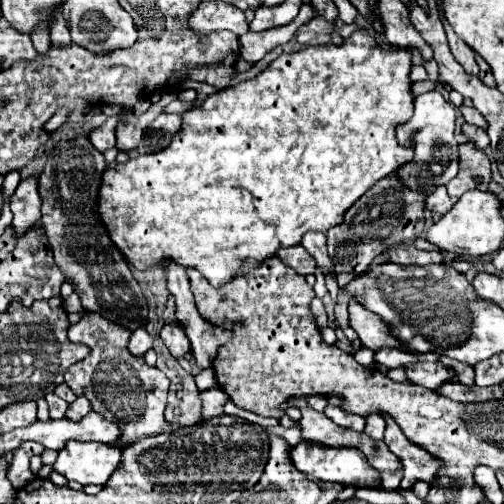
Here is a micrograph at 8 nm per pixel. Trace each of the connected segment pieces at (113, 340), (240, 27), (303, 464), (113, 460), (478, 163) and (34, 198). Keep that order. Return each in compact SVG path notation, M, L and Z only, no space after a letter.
M86 313L80 317L76 325L68 329L68 339L72 343L82 343L90 347L90 355L84 361L74 363L66 373L66 383L74 391L74 395L84 395L90 399L92 409L98 409L110 421L118 421L122 425L120 441L134 441L144 435L154 435L172 429L164 419L166 393L168 393L168 377L156 369L148 367L142 357L134 357L128 351L130 331L122 329L122 325L114 325L98 313Z
M202 1L200 7L190 15L190 27L196 33L212 31L232 31L236 35L248 33L248 23L244 13L224 1Z
M300 441L296 447L290 449L290 461L298 471L312 475L320 481L334 481L354 487L372 487L378 483L378 475L380 475L376 469L370 469L366 457L362 457L358 449L326 449L322 445L308 441Z
M70 441L58 451L58 459L54 461L54 471L62 473L66 479L76 481L86 487L86 467L88 483L104 485L110 479L110 473L120 465L120 449L106 443L76 443Z
M474 143L460 145L460 171L454 181L446 185L452 201L460 199L466 191L480 189L486 191L490 183L490 161L484 151L476 149Z
M28 177L20 181L16 193L12 195L10 209L12 209L12 229L14 237L22 237L30 227L40 223L40 195L38 195L38 183L36 177Z

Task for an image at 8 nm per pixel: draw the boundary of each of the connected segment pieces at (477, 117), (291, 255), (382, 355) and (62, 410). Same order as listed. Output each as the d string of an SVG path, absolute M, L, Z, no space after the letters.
M460 107L460 111L462 111L462 115L464 115L464 119L466 119L466 123L472 123L472 125L476 125L476 127L482 127L482 129L486 129L486 119L474 109L474 107Z
M296 245L290 249L280 249L278 257L282 261L286 261L286 265L290 265L300 275L310 275L316 271L316 261L310 257L310 253L302 245Z
M383 347L374 354L374 360L383 364L387 369L396 369L408 363L436 362L438 358L435 352L412 355L389 347Z
M46 393L46 401L48 401L48 411L50 411L50 419L64 419L66 417L66 409L68 403L64 399L60 399L54 393Z

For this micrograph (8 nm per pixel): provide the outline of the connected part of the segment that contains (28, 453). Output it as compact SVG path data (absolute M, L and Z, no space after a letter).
M34 441L24 442L18 447L18 451L14 451L14 459L10 463L7 477L16 489L24 488L35 479L36 474L30 470L30 457L40 453L42 453L42 445Z

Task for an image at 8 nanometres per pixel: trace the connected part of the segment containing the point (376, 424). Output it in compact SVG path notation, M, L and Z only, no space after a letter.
M374 415L374 417L368 417L366 419L366 429L364 429L364 433L368 435L368 437L372 437L372 439L382 439L382 435L384 435L384 427L386 427L386 421L384 421L384 417L380 417L380 415Z

